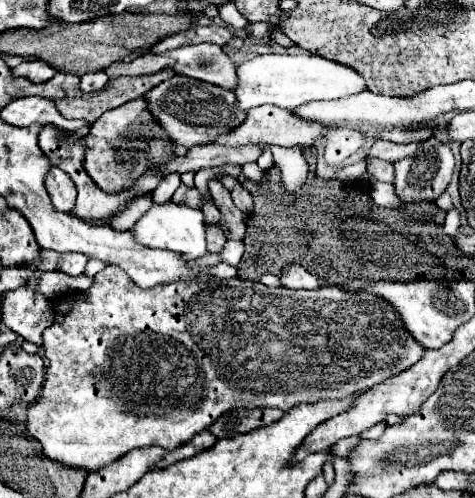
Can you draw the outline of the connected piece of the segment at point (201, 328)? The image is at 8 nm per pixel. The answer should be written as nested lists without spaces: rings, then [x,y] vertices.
[[[105,267],[101,273],[93,277],[93,285],[83,291],[79,299],[65,299],[59,297],[53,301],[55,311],[55,323],[49,325],[43,331],[43,351],[49,361],[47,377],[43,385],[41,399],[29,409],[27,415],[27,431],[31,437],[35,437],[43,453],[63,467],[71,469],[85,469],[85,471],[97,471],[99,467],[113,463],[115,459],[123,457],[135,447],[149,447],[149,445],[161,445],[165,449],[177,449],[183,443],[189,443],[193,435],[199,431],[209,429],[217,417],[221,417],[225,411],[235,407],[279,407],[283,411],[289,411],[297,403],[315,403],[319,399],[341,399],[343,395],[351,395],[355,391],[367,391],[371,385],[377,385],[379,381],[385,381],[389,375],[395,375],[413,363],[419,361],[423,355],[423,347],[403,331],[403,325],[399,319],[395,319],[395,313],[387,307],[387,303],[379,303],[375,295],[367,293],[351,293],[343,291],[339,287],[321,287],[315,291],[295,291],[287,287],[265,287],[263,283],[253,283],[245,279],[201,279],[201,281],[177,281],[159,285],[155,289],[141,289],[137,287],[123,271],[117,267]]]

